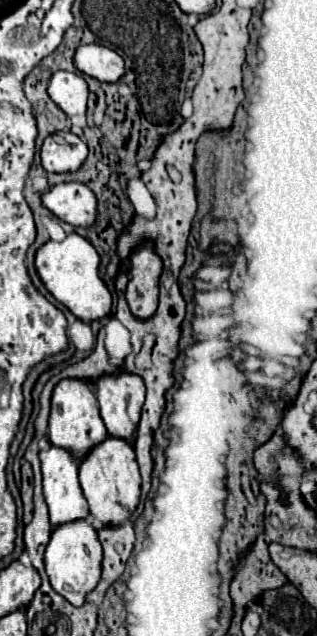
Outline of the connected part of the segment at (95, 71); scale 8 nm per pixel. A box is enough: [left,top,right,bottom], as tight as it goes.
[74,45,126,83]

